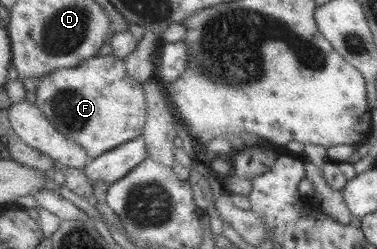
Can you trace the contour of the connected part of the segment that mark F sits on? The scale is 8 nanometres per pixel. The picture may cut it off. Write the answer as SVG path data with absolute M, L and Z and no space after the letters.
M110 54L92 56L74 67L60 67L35 81L34 105L60 134L82 146L89 159L140 136L146 119L146 104L141 84L126 75L124 59Z

